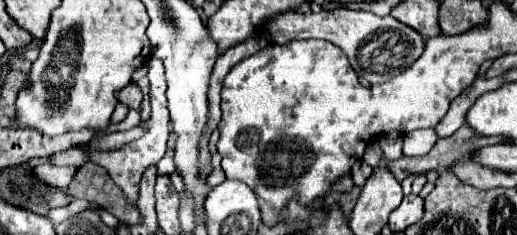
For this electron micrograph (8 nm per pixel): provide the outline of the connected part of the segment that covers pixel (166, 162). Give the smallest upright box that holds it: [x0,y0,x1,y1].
[156,140,174,176]

